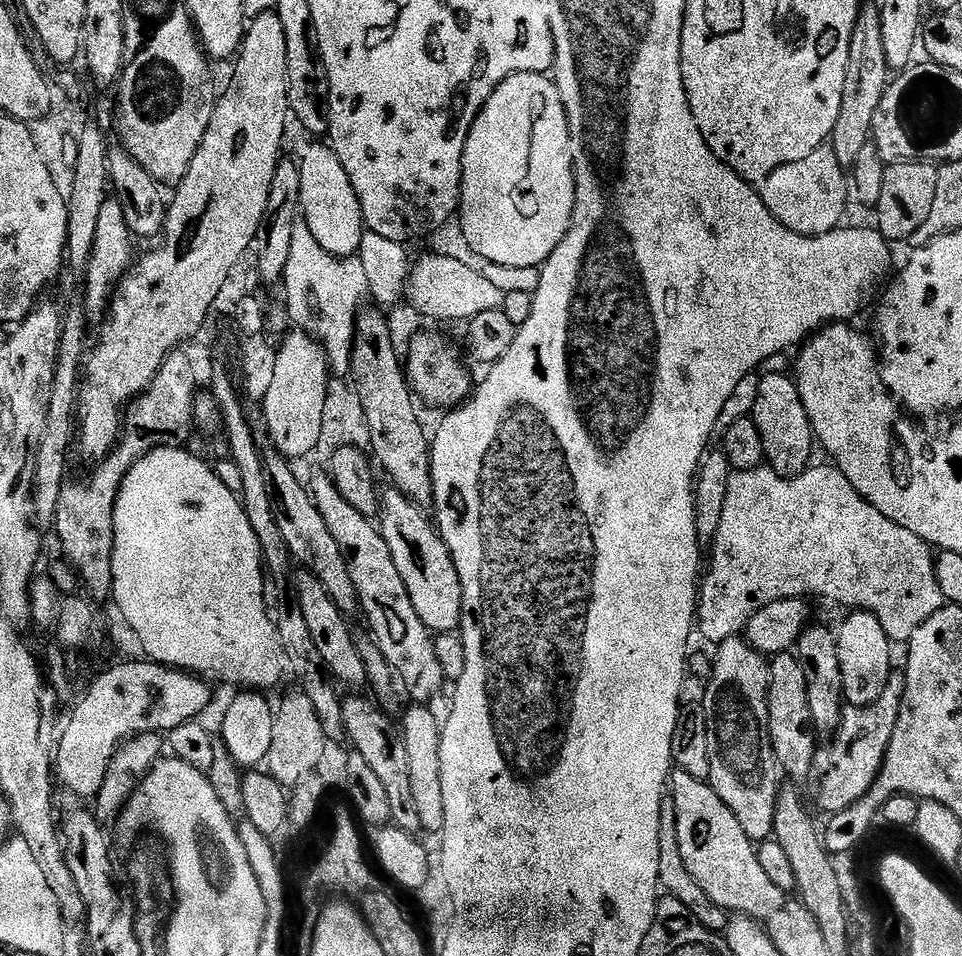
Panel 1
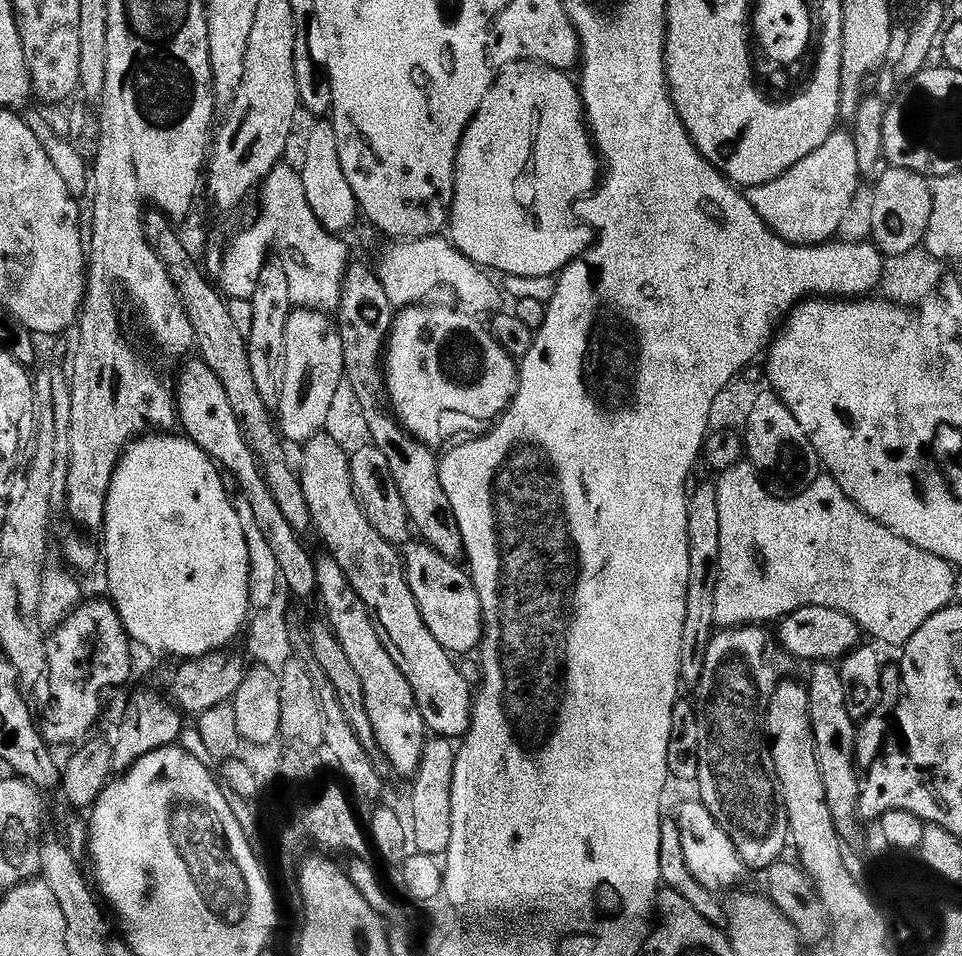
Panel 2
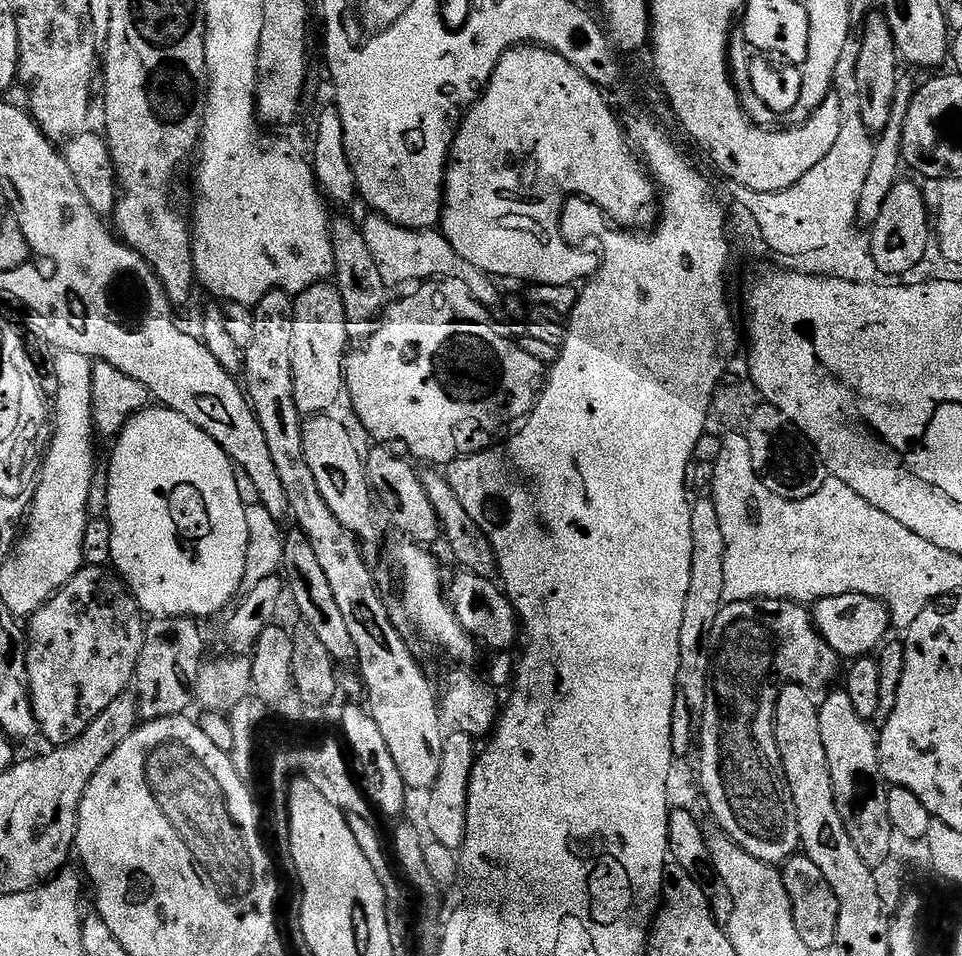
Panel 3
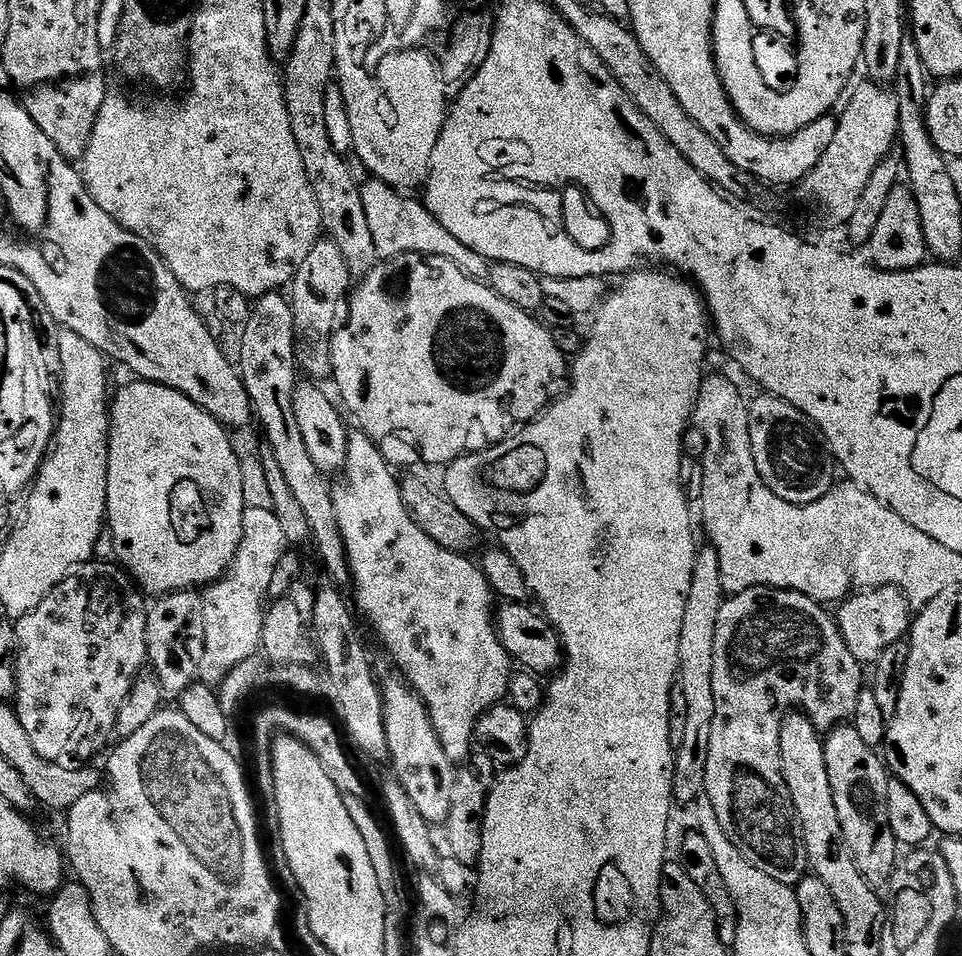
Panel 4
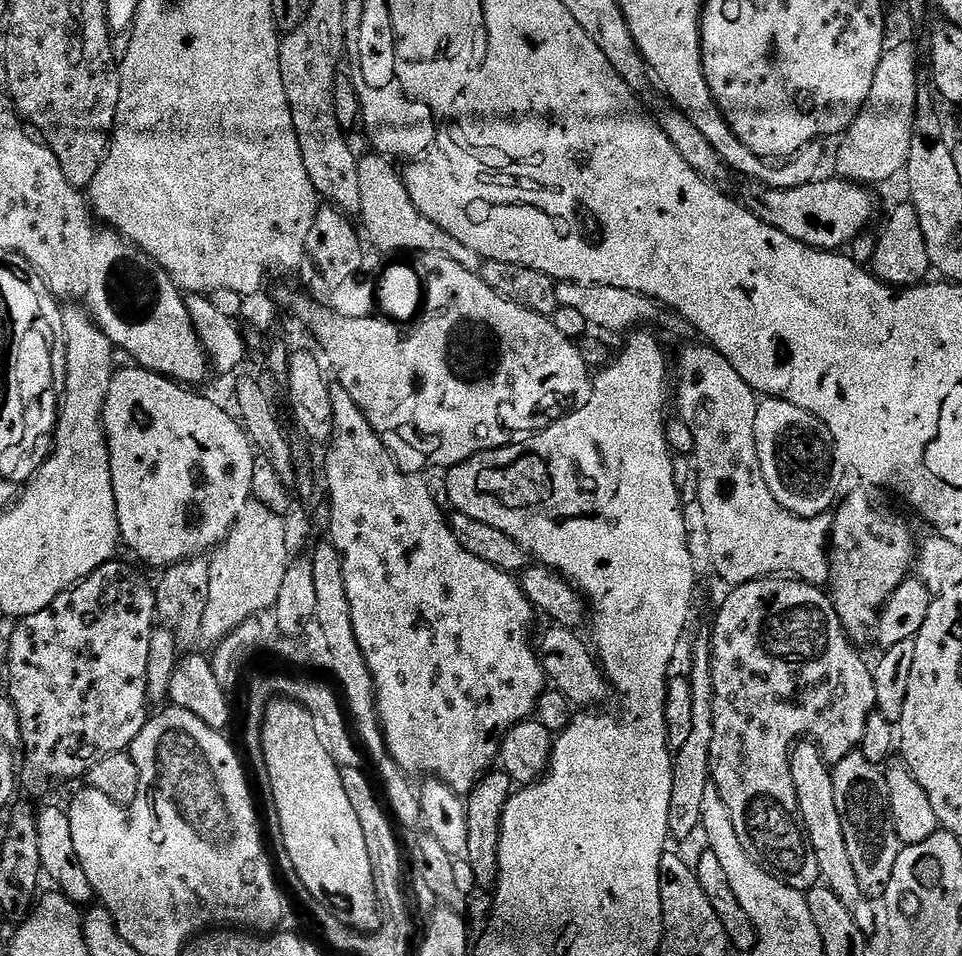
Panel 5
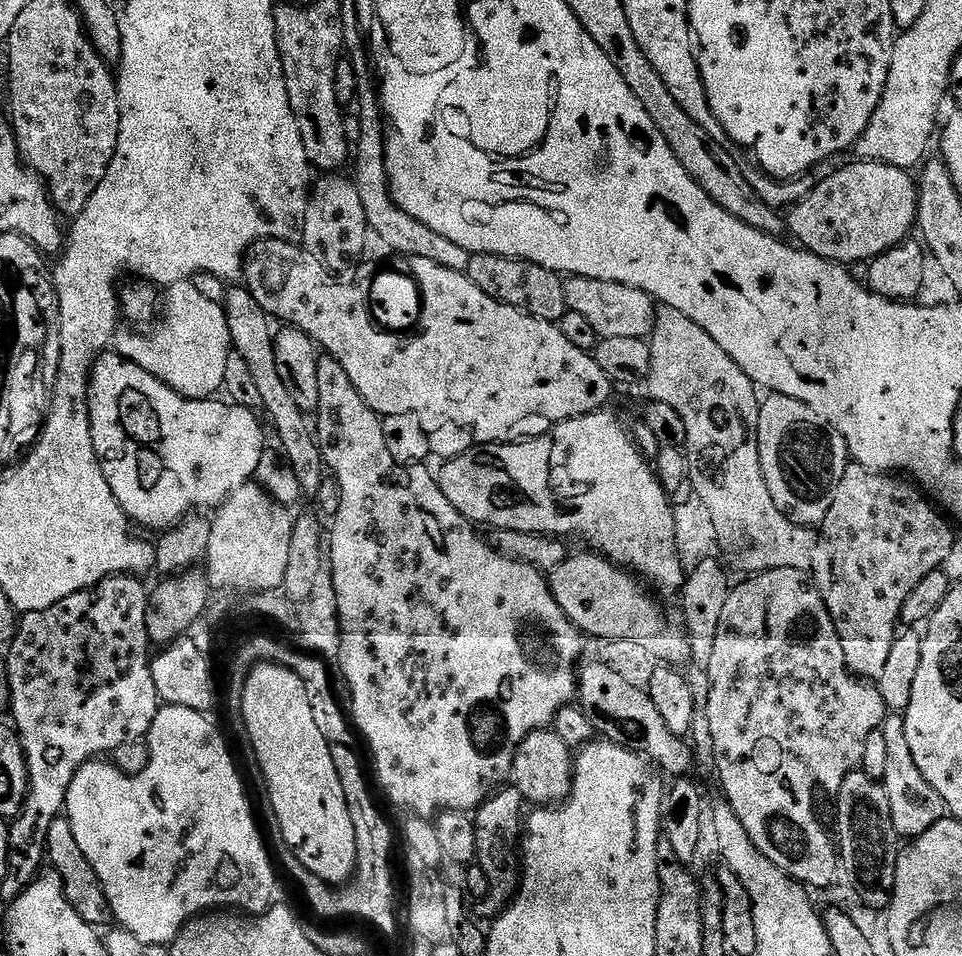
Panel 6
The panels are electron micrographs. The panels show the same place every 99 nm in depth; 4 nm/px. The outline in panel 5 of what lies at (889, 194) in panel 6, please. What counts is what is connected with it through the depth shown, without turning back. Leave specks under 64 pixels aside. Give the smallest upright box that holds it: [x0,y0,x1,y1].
[738,178,876,250]

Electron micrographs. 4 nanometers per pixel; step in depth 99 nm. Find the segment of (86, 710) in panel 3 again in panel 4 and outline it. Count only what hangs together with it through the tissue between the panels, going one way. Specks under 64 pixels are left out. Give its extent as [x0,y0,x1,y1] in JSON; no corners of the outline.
[14,563,148,764]

